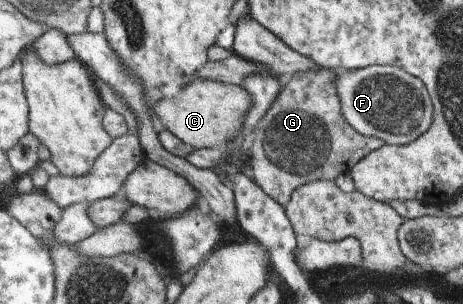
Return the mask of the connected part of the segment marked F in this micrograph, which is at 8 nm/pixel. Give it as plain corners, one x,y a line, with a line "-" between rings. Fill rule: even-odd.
371,65
355,70
333,69
342,118
362,136
378,138
384,145
408,144
430,126
433,107
424,84
396,66

